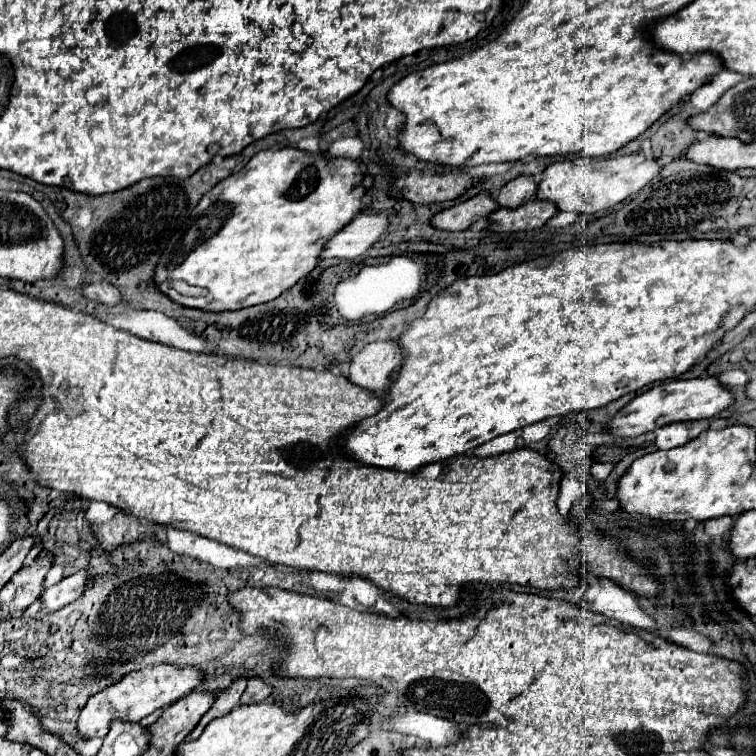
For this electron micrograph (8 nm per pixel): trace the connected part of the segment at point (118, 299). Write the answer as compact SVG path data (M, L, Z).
M100 281L100 283L88 283L82 287L82 293L96 301L96 303L104 303L104 305L120 305L124 303L122 295L120 295L120 289L116 289L116 285L112 283L106 283L106 281Z

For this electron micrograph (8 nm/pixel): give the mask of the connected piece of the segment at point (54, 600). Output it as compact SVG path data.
M82 569L82 571L74 573L74 575L64 577L60 583L48 587L42 593L42 601L48 605L48 611L56 611L56 609L76 601L84 593L88 579L90 579L90 573Z

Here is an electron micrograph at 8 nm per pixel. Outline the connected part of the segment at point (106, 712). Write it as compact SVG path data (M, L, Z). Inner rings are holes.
M162 663L162 665L152 665L152 667L132 671L132 673L124 675L118 683L98 691L96 695L92 695L88 699L88 703L84 705L80 719L78 719L78 731L84 739L106 737L112 719L140 721L142 717L150 715L158 707L170 705L176 699L188 695L188 691L194 691L202 681L204 681L204 671L200 671L198 667L192 667L192 665L178 667L174 663Z

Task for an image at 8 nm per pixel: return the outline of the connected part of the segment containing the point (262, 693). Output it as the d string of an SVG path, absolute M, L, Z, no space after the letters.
M248 679L248 687L240 699L240 703L258 703L272 695L272 687L264 679Z

